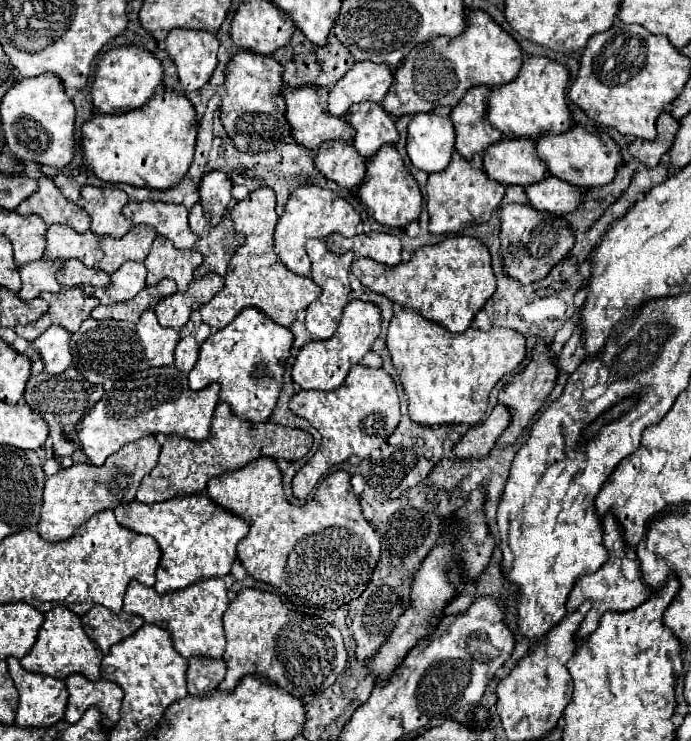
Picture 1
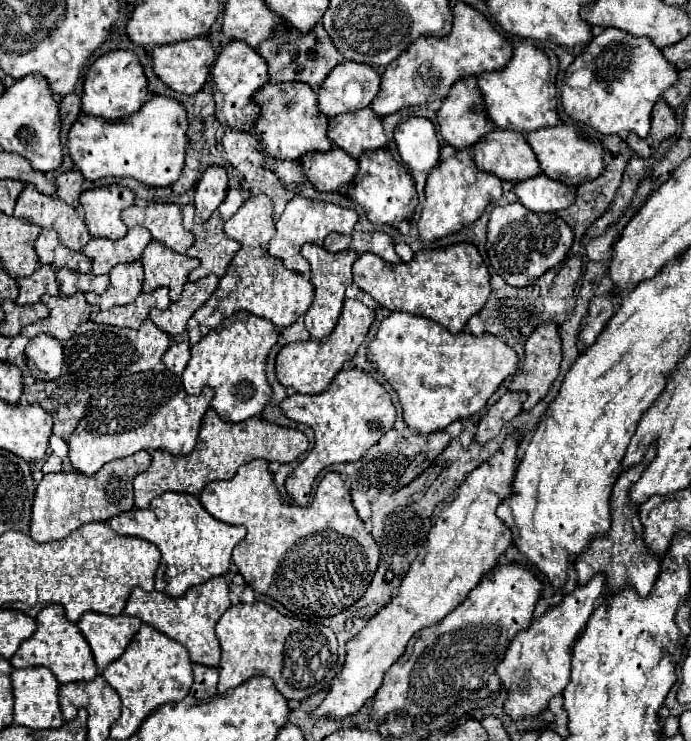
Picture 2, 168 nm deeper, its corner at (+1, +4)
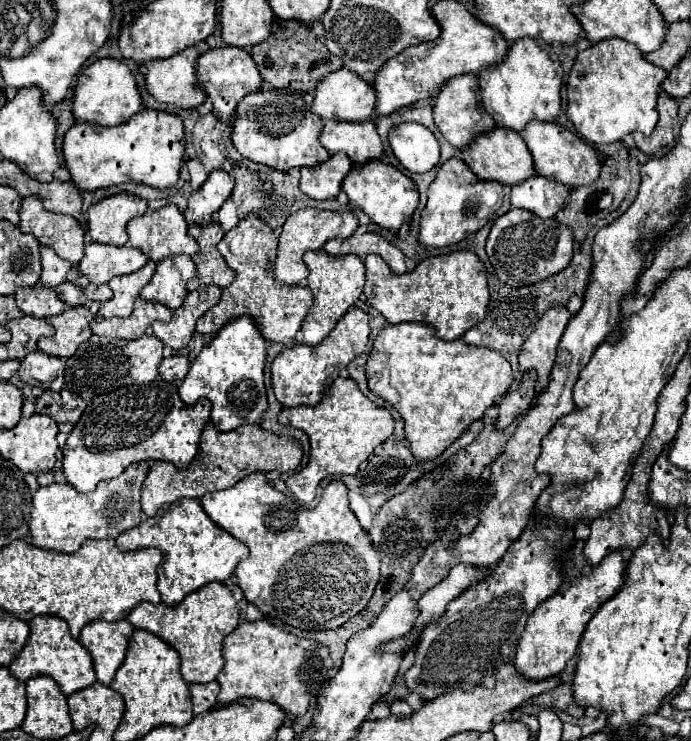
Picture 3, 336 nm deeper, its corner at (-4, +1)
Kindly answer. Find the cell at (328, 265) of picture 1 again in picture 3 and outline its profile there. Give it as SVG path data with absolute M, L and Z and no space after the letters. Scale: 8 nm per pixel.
M309 250L305 252L305 264L309 268L309 288L313 292L315 304L311 308L309 318L303 322L303 340L309 346L319 344L343 318L343 314L357 302L363 292L365 284L365 266L357 254L347 256L331 256L323 250Z

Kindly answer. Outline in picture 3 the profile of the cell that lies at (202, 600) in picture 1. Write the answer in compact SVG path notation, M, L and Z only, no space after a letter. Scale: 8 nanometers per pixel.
M211 582L191 594L185 596L183 602L175 604L175 606L169 606L169 604L151 604L151 602L139 602L131 614L127 616L127 620L135 626L135 628L141 628L141 630L147 630L147 632L153 632L155 636L159 636L161 640L165 640L167 644L171 644L179 656L181 656L181 674L187 682L211 682L217 678L217 674L221 672L221 668L225 666L225 658L221 654L221 644L223 644L223 638L227 632L231 632L237 624L239 624L239 610L237 610L237 602L231 594L231 590L223 584L223 582Z

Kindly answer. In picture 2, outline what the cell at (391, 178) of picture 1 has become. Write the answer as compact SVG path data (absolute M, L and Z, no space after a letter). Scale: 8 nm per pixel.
M376 149L376 151L366 151L358 159L358 173L352 181L354 189L354 199L356 203L364 209L368 221L372 223L396 223L408 219L416 205L418 205L418 193L412 175L394 161L390 151L386 149Z

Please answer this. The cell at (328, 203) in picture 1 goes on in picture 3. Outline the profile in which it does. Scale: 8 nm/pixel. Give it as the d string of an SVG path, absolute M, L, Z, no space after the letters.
M303 208L293 212L285 224L283 232L279 236L279 248L275 258L275 278L283 284L303 284L307 280L307 264L303 260L303 254L307 250L321 250L323 244L331 238L349 238L355 234L359 226L357 216L351 210L317 210L317 208Z

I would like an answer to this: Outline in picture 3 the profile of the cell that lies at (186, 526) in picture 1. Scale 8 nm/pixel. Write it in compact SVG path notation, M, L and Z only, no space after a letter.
M181 498L173 504L165 504L153 518L147 518L139 526L125 530L117 540L119 550L139 550L155 546L163 552L163 566L159 566L157 590L161 600L169 606L181 602L189 592L213 582L227 580L235 566L249 556L247 546L211 522L201 504L193 498Z

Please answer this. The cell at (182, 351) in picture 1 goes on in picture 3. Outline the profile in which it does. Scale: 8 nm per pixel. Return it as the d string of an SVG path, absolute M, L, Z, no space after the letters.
M175 354L175 356L169 356L161 362L159 366L159 374L163 380L179 386L185 378L185 374L189 372L189 358L185 354Z

